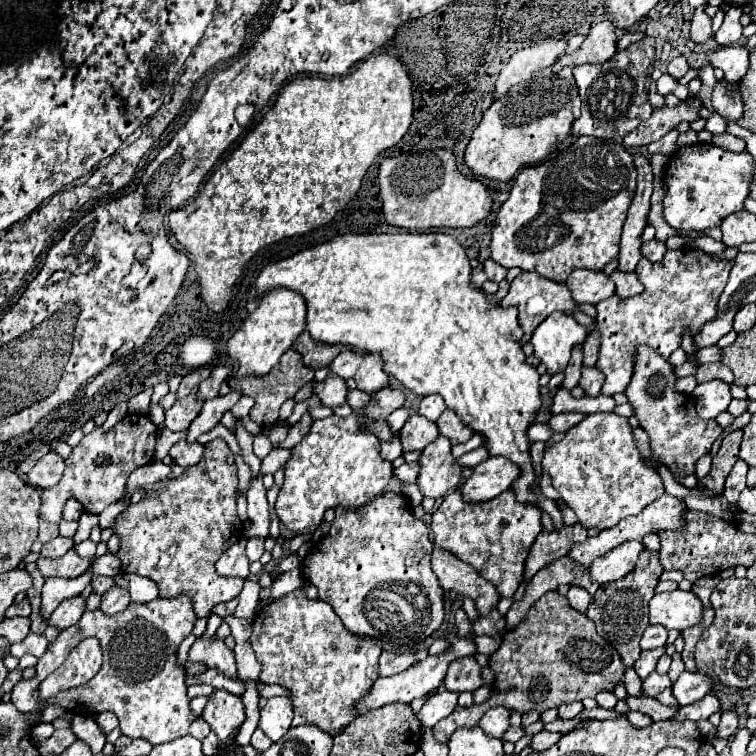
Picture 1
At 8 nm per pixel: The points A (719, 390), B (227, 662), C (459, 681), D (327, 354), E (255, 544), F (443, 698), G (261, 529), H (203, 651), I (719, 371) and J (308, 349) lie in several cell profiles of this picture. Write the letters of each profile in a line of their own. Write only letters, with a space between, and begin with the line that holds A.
A
B H
C
D J
E
F
G
I

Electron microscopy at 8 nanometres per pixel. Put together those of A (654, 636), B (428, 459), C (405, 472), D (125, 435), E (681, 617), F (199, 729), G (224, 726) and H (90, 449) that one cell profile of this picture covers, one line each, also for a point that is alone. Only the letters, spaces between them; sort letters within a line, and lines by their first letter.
A
B
C
D H
E
F
G

